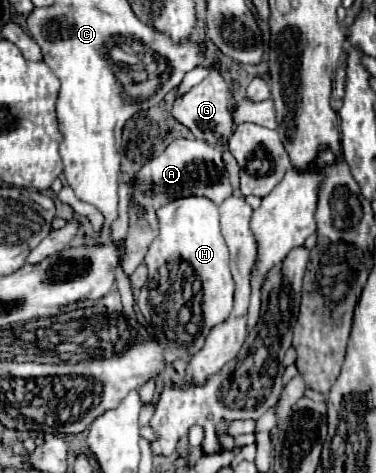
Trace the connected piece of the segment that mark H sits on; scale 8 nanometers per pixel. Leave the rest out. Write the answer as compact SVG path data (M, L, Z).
M188 196L172 200L170 204L158 208L160 232L156 240L150 244L144 264L148 268L146 284L138 296L138 308L142 316L150 322L154 336L158 342L166 342L176 356L182 358L182 348L186 354L194 354L204 346L208 332L224 322L232 310L232 294L234 294L234 280L228 266L228 248L220 234L218 222L218 206L204 196Z

